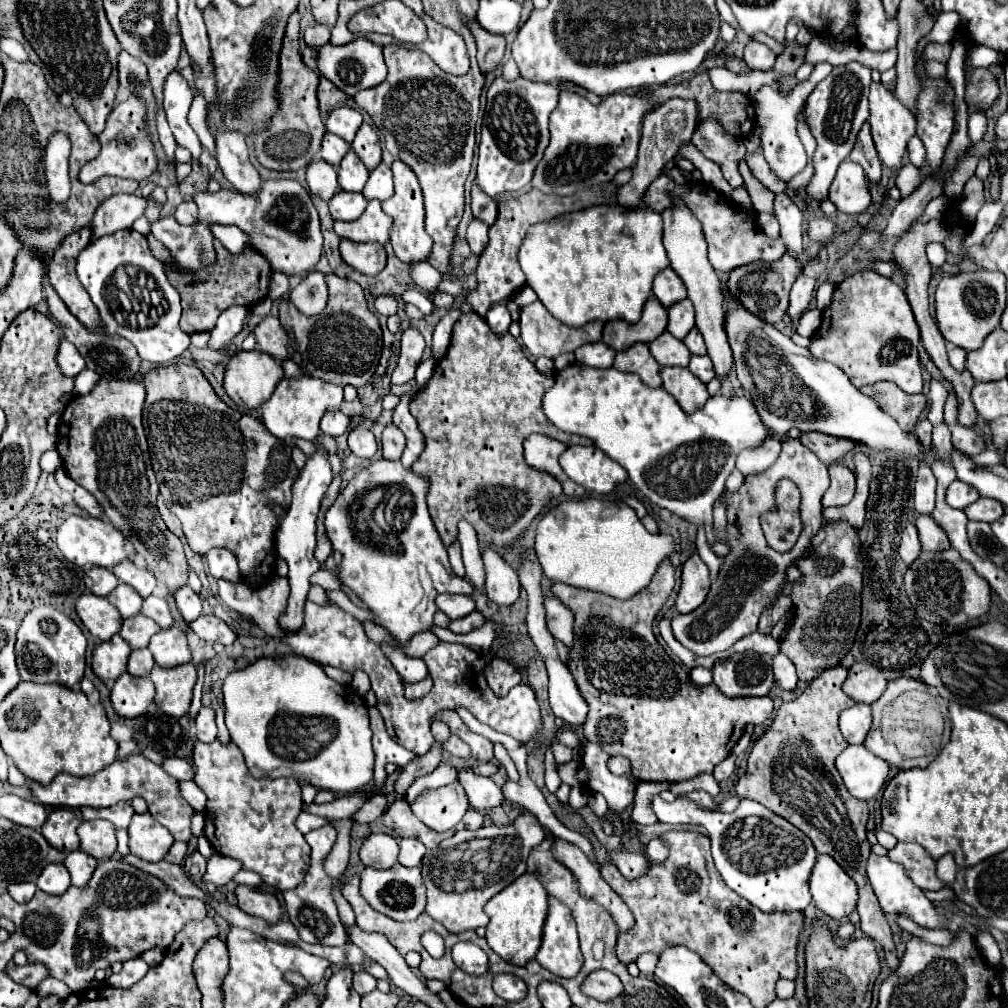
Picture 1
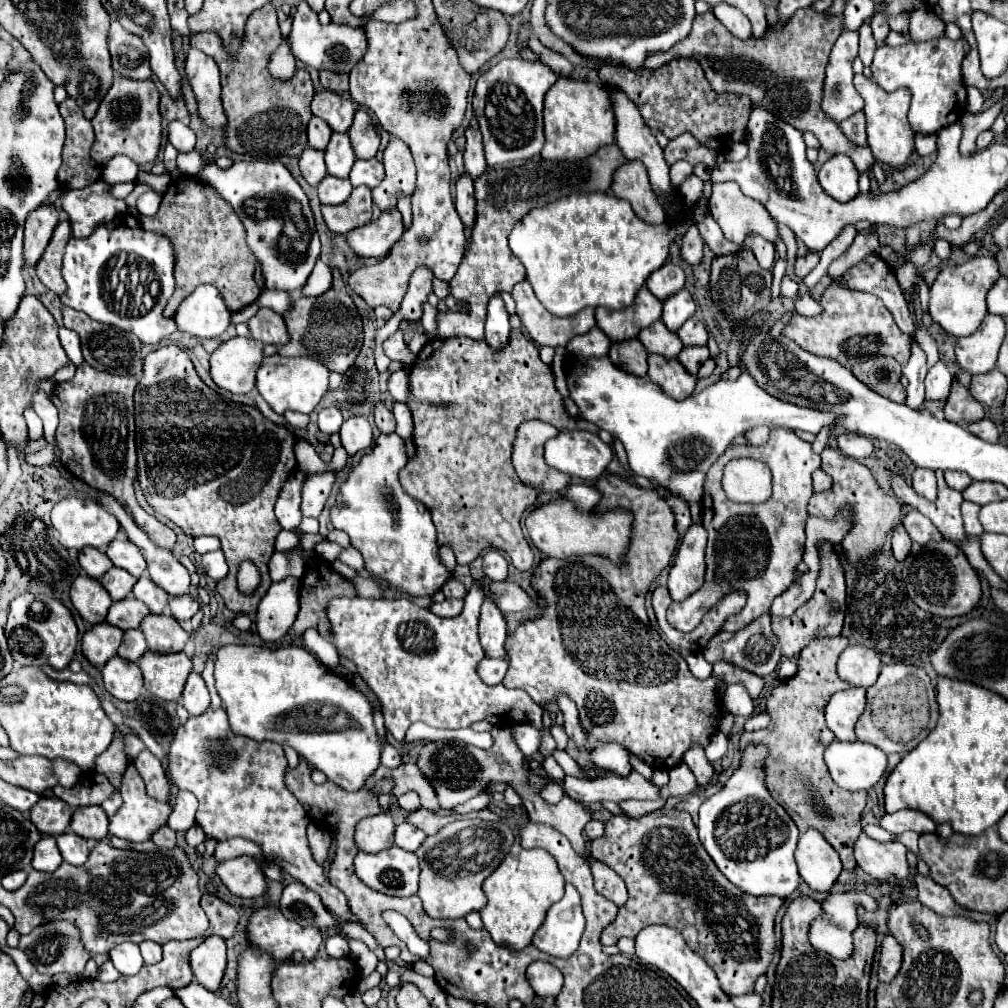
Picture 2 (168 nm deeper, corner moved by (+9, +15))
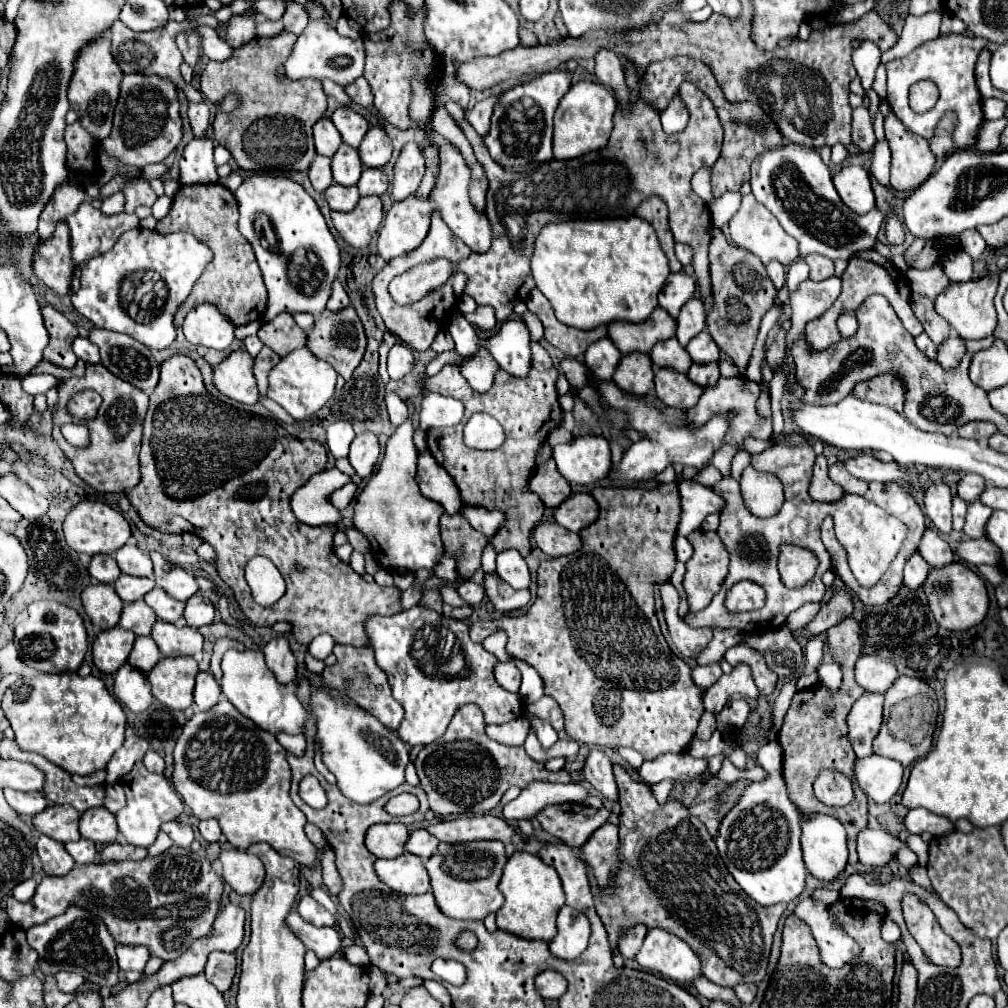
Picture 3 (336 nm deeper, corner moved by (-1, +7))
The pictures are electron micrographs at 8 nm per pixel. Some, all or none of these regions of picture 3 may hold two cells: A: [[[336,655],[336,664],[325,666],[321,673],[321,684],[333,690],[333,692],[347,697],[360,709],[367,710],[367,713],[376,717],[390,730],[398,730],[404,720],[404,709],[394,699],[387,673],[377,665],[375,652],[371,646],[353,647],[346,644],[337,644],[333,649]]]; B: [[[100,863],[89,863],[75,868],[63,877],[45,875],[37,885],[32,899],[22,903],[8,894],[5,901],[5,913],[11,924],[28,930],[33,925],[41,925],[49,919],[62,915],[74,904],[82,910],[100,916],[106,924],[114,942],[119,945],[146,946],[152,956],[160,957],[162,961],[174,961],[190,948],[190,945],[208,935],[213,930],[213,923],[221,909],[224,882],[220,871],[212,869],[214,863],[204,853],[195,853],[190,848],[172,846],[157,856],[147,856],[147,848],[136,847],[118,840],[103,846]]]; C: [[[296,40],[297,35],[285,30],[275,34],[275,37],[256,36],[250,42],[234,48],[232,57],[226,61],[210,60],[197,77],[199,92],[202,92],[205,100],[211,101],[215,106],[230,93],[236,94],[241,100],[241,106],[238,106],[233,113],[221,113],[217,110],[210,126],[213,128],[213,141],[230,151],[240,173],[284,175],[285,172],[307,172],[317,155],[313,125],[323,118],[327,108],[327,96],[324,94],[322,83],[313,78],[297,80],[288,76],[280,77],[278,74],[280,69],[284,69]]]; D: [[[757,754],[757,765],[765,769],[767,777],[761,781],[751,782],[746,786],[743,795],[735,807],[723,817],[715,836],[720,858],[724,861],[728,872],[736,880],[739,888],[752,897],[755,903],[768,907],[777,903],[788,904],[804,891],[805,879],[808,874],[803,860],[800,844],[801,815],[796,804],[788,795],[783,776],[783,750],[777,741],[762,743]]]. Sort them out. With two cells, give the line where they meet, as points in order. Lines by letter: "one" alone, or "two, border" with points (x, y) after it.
A: one
B: two, border (147, 856), (137, 860), (126, 859), (100, 862)
C: one
D: one

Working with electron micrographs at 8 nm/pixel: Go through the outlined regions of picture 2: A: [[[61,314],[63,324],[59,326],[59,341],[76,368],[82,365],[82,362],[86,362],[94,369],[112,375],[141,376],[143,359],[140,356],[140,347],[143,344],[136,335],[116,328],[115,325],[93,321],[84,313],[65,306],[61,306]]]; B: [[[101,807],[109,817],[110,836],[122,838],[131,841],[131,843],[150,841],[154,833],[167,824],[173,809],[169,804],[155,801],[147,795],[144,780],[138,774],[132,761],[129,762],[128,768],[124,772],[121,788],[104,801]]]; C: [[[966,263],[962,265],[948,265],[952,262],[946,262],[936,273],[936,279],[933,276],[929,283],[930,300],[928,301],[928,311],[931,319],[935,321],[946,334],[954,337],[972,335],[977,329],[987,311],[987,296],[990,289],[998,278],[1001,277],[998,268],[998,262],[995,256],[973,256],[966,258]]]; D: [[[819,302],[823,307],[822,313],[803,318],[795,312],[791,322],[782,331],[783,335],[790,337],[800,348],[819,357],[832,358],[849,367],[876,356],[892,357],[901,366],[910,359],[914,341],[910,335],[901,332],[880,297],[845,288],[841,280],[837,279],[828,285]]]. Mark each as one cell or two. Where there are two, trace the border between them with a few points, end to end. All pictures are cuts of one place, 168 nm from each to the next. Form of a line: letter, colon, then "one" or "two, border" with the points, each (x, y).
A: two, border (61, 325), (70, 328), (77, 334), (84, 361)
B: two, border (118, 790), (122, 801), (111, 818)
C: one
D: one

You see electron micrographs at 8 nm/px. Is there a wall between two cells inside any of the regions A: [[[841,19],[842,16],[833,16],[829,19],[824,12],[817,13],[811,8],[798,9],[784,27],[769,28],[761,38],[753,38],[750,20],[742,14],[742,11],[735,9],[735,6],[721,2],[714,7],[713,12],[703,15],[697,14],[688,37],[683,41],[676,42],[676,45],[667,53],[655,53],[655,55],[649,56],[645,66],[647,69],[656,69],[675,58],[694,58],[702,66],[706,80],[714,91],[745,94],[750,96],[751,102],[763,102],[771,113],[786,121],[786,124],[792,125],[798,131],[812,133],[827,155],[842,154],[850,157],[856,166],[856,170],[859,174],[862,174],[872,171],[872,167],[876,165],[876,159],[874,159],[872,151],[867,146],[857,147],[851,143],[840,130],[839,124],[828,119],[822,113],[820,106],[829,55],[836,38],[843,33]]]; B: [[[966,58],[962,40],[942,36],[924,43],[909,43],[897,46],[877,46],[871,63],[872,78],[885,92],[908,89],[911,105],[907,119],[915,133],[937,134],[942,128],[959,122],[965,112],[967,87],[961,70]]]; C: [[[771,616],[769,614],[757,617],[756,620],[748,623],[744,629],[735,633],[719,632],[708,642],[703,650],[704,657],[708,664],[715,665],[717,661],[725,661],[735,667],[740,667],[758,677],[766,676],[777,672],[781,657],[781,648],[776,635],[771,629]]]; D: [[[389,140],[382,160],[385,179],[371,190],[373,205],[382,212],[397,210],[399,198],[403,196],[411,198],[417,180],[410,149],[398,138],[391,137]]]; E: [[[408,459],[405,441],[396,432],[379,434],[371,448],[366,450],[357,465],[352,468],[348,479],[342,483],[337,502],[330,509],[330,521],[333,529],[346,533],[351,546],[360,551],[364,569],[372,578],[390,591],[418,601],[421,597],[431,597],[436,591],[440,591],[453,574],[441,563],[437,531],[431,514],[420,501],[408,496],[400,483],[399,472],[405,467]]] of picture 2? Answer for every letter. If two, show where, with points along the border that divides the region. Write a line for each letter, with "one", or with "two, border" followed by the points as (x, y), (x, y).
A: two, border (713, 11), (715, 18), (736, 37), (741, 40), (753, 38)
B: one
C: one
D: one
E: one

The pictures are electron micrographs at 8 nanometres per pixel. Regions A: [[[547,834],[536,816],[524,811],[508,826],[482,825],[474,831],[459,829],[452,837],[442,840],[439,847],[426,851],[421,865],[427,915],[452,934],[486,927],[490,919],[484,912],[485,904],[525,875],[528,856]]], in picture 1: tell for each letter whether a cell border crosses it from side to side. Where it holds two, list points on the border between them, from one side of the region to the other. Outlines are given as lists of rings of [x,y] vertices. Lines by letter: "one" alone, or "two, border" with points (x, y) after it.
A: one

